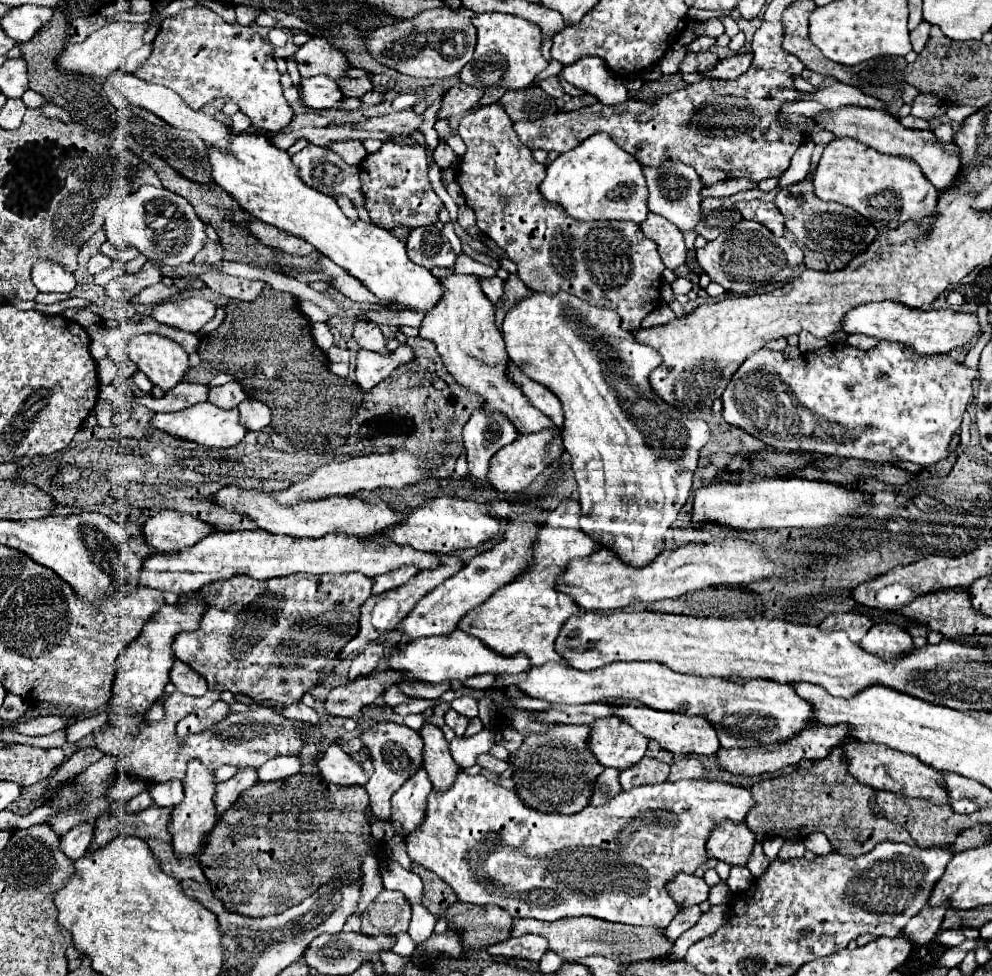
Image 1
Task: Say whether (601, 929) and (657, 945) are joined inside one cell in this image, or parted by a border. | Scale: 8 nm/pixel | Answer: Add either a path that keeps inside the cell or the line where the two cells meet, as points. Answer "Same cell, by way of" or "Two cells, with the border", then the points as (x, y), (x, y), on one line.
Same cell, by way of (626, 944)

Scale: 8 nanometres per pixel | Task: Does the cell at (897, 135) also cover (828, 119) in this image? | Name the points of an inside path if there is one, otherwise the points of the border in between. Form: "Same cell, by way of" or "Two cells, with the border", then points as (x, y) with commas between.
Same cell, by way of (847, 118)

